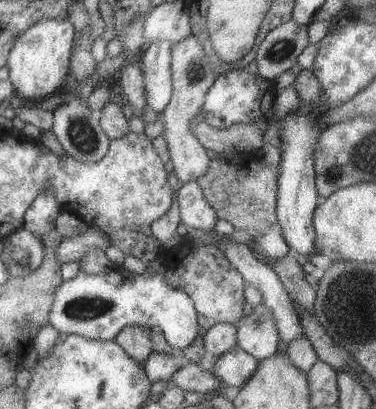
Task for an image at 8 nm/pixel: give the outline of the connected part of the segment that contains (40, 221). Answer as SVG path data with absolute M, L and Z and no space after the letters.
M43 189L23 214L22 227L32 234L45 235L56 227L56 217L60 210L51 191Z

